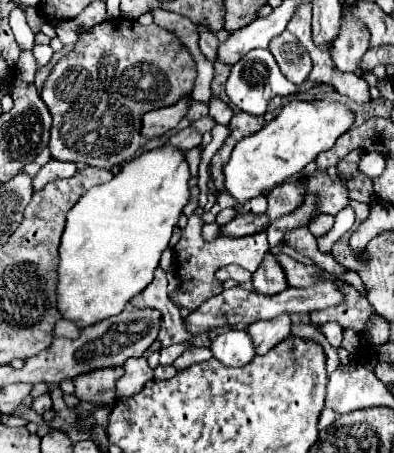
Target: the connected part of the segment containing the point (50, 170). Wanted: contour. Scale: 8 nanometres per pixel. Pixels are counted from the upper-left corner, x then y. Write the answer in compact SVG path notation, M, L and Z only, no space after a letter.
M49 159L49 163L43 165L41 171L37 173L37 177L33 179L33 189L39 191L39 189L43 189L47 183L51 183L51 181L55 181L55 179L73 177L73 173L77 173L77 165Z

